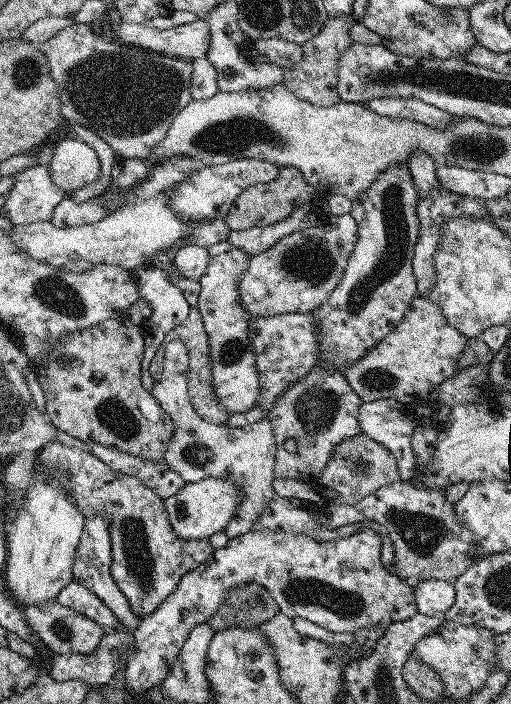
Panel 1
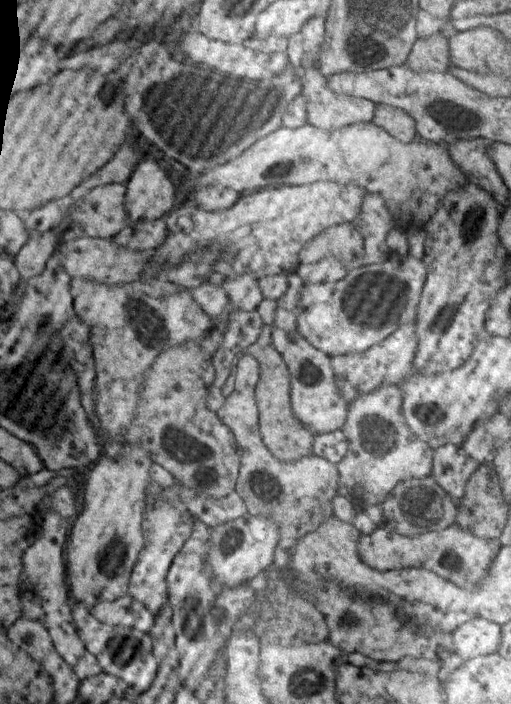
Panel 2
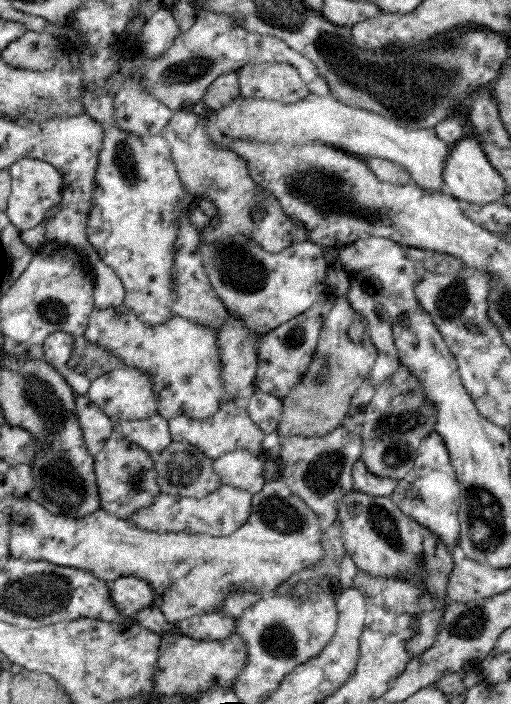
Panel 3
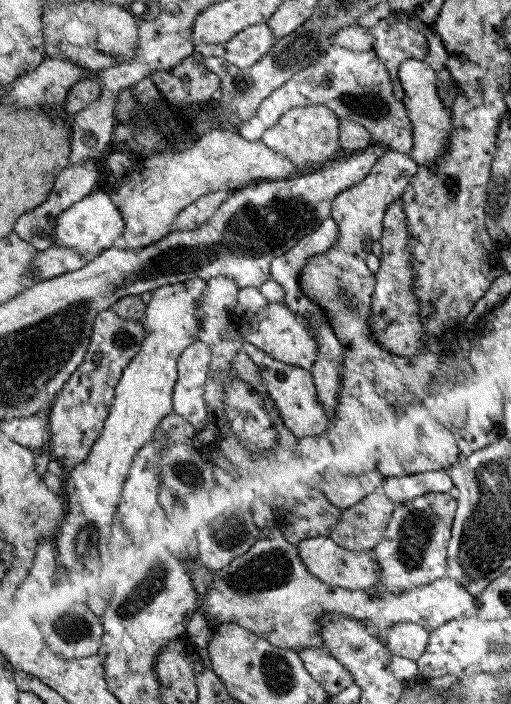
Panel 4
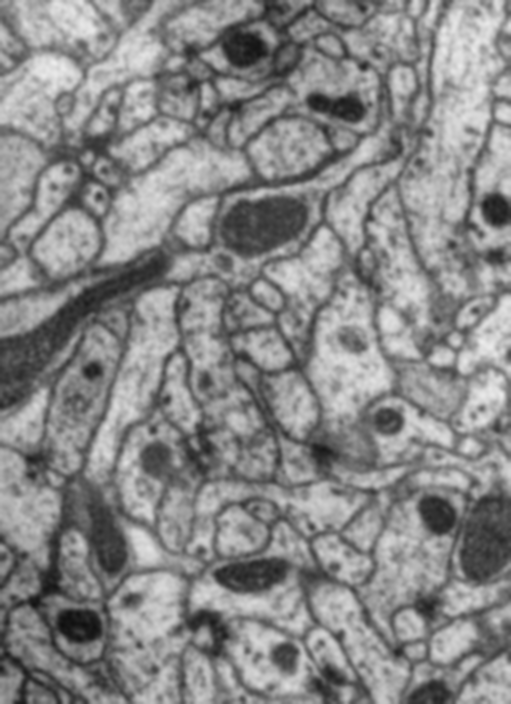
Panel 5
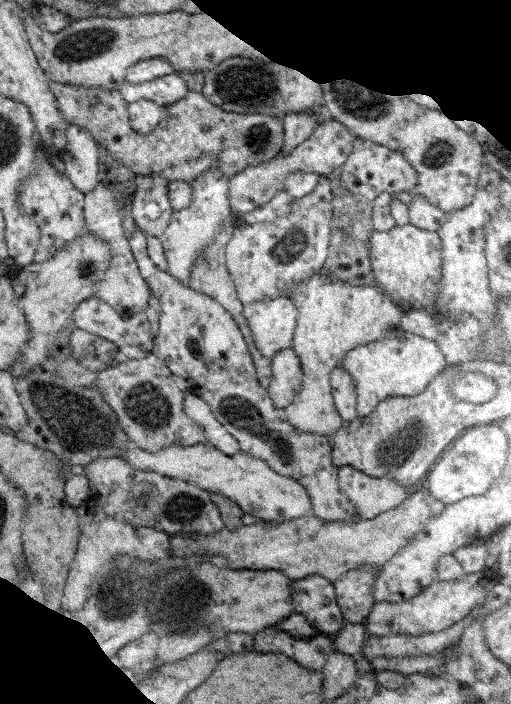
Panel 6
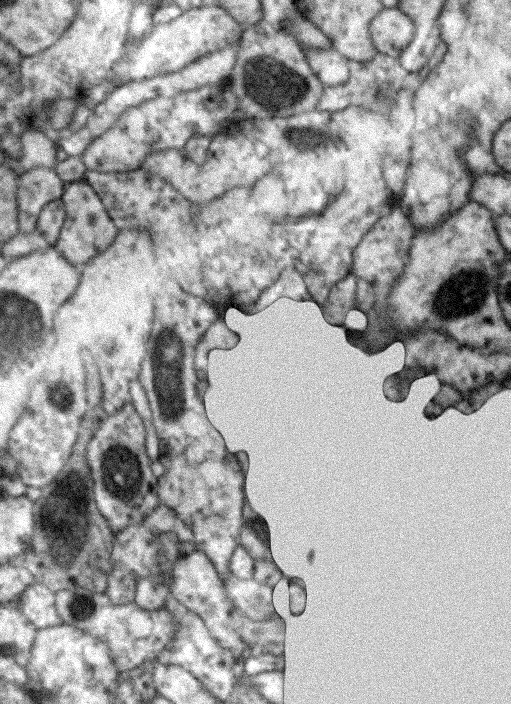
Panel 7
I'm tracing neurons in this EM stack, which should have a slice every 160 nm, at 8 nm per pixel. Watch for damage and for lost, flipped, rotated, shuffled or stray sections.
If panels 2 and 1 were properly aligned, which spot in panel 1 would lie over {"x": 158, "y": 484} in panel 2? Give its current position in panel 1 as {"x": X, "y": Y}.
{"x": 99, "y": 464}

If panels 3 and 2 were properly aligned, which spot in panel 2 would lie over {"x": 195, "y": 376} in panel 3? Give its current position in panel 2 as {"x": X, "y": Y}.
{"x": 409, "y": 411}

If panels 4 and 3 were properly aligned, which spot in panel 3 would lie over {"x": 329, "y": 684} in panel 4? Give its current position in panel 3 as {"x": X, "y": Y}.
{"x": 218, "y": 631}

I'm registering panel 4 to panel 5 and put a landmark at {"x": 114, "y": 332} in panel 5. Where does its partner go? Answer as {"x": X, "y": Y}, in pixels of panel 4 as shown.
{"x": 124, "y": 327}

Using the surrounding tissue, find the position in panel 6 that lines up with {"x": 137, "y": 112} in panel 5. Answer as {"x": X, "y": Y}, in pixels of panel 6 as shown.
{"x": 422, "y": 610}

